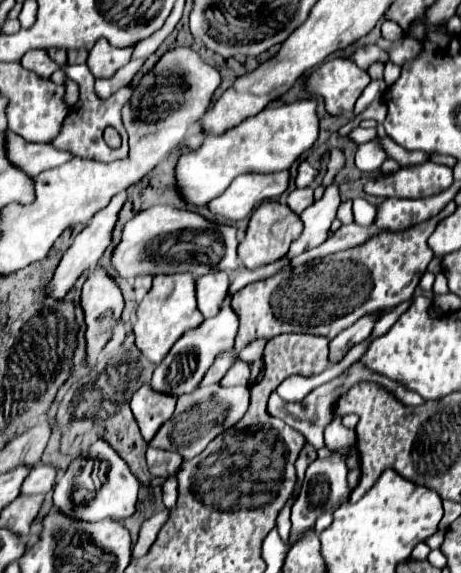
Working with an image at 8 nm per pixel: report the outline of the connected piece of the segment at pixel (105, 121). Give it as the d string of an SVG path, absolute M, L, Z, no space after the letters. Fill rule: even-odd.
M76 64L76 66L58 66L58 70L62 70L66 74L70 74L70 80L78 82L80 86L80 102L76 104L76 110L70 110L68 118L64 120L64 130L60 132L60 136L56 138L56 142L52 142L52 146L56 146L58 150L70 150L74 156L78 158L88 158L88 160L100 160L100 162L112 162L116 158L124 158L128 154L128 135L120 122L120 110L124 106L124 102L128 102L130 94L132 94L132 86L120 88L116 94L112 94L108 100L102 100L96 96L94 92L94 78L88 70L88 66L84 64ZM107 126L113 126L122 137L122 144L117 149L106 146L102 132Z

